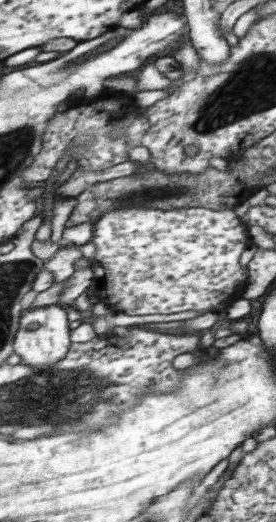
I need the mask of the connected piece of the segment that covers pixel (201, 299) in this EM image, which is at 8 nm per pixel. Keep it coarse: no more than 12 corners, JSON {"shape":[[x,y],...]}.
{"shape":[[115,208],[91,287],[129,316],[215,311],[245,280],[231,209]]}

